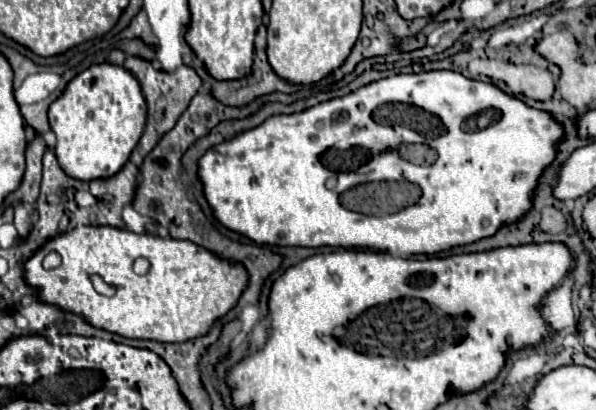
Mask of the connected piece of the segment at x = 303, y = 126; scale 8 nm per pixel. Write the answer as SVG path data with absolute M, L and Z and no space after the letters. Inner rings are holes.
M450 70L420 72L420 74L396 74L396 76L388 76L388 78L370 82L370 84L366 84L366 86L362 86L362 88L358 88L358 90L346 94L346 96L332 98L328 102L320 102L320 104L316 104L312 108L306 108L302 112L270 116L260 126L244 130L238 136L212 146L198 160L198 178L204 184L204 198L210 204L212 214L216 216L216 220L224 228L228 228L232 232L238 232L238 234L254 240L256 244L268 244L268 246L279 247L372 248L372 250L380 250L382 252L388 250L388 253L392 254L392 256L408 258L412 254L436 254L440 250L448 250L448 248L454 248L454 246L476 242L480 238L492 236L502 224L512 224L518 218L522 218L528 212L528 208L530 208L530 192L538 184L540 172L556 156L556 142L560 138L562 138L562 128L560 128L560 124L556 124L550 118L550 114L526 106L524 102L520 102L520 100L504 94L502 90L498 90L494 84L480 82L480 80L468 80L466 76L462 76L458 72L450 72ZM402 142L422 142L422 144L434 146L434 150L438 154L436 162L432 166L414 166L414 164L408 164L406 160L400 160L396 150L398 150L398 146ZM372 180L408 180L408 182L414 182L414 184L420 186L422 196L420 196L420 200L416 204L404 208L398 214L384 216L384 218L362 216L362 214L356 214L356 212L348 212L344 206L340 206L338 196L344 190L348 190L350 186L356 186L360 182L372 182Z

